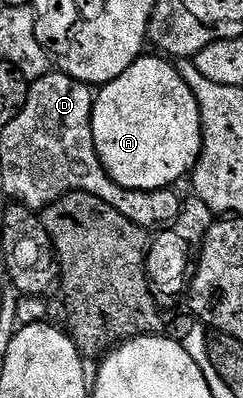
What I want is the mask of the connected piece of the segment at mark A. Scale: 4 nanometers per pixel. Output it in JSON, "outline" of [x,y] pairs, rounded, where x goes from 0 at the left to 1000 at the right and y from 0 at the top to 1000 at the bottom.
{"outline":[[[588,138],[477,198],[416,216],[387,246],[379,339],[395,389],[420,425],[494,470],[642,480],[728,467],[745,445],[778,447],[831,384],[831,291],[807,239],[774,209],[757,209],[728,171],[679,141]]]}

